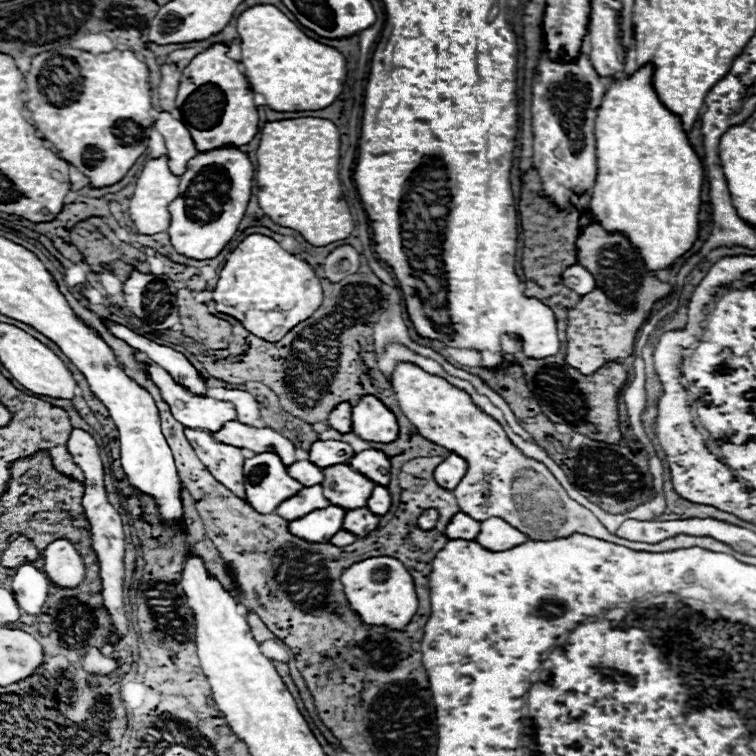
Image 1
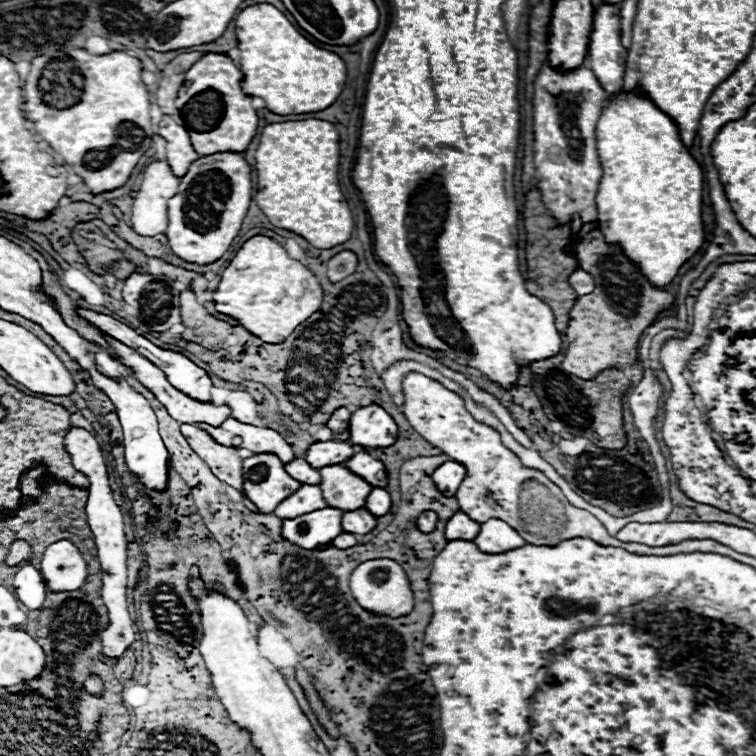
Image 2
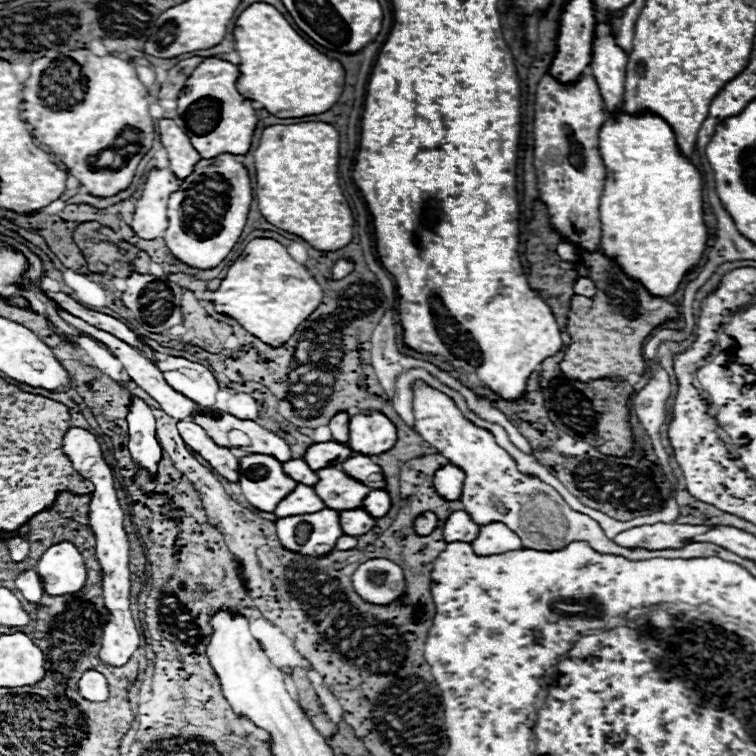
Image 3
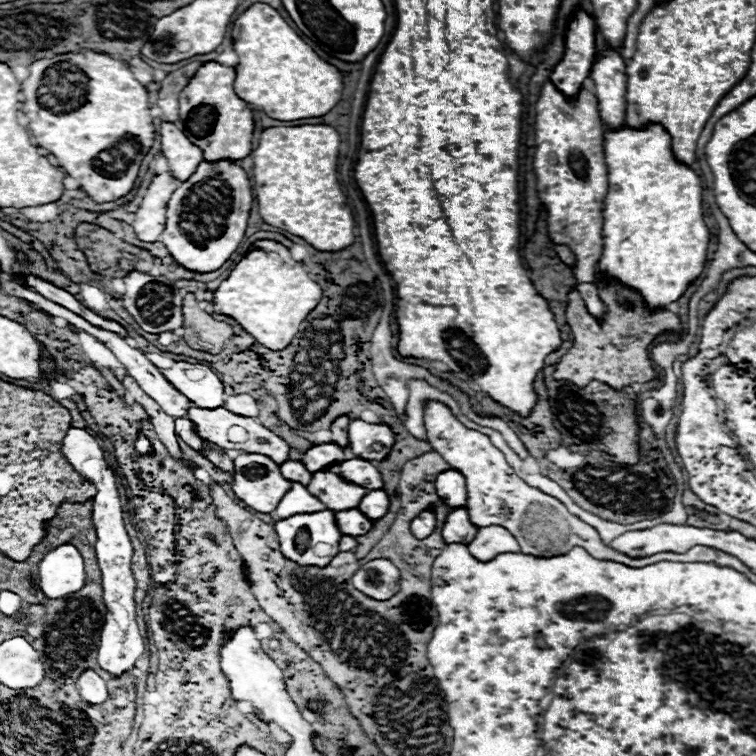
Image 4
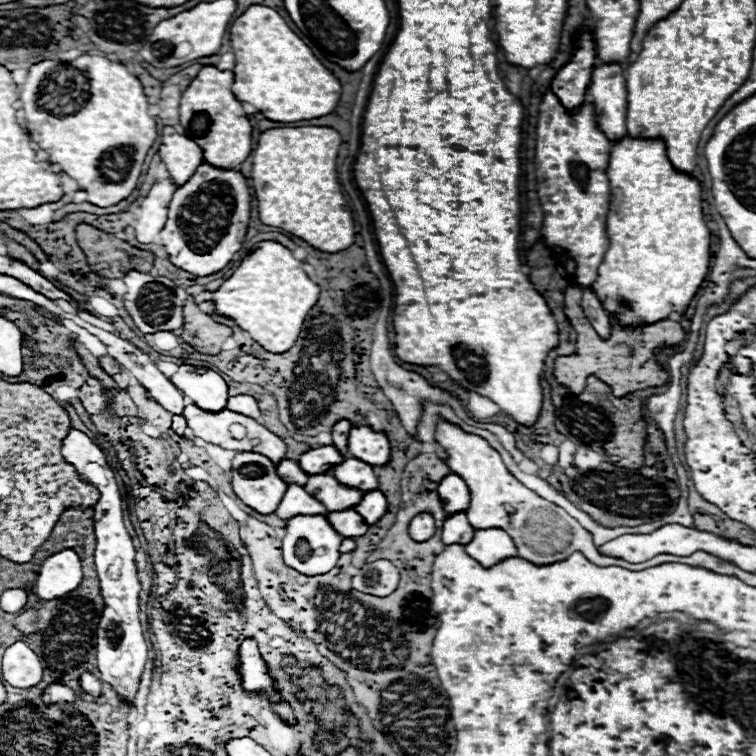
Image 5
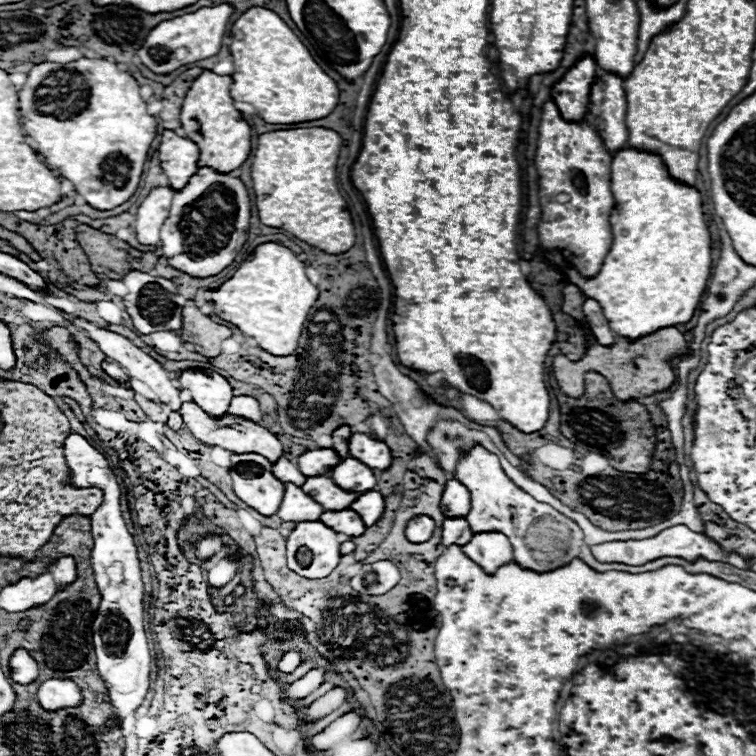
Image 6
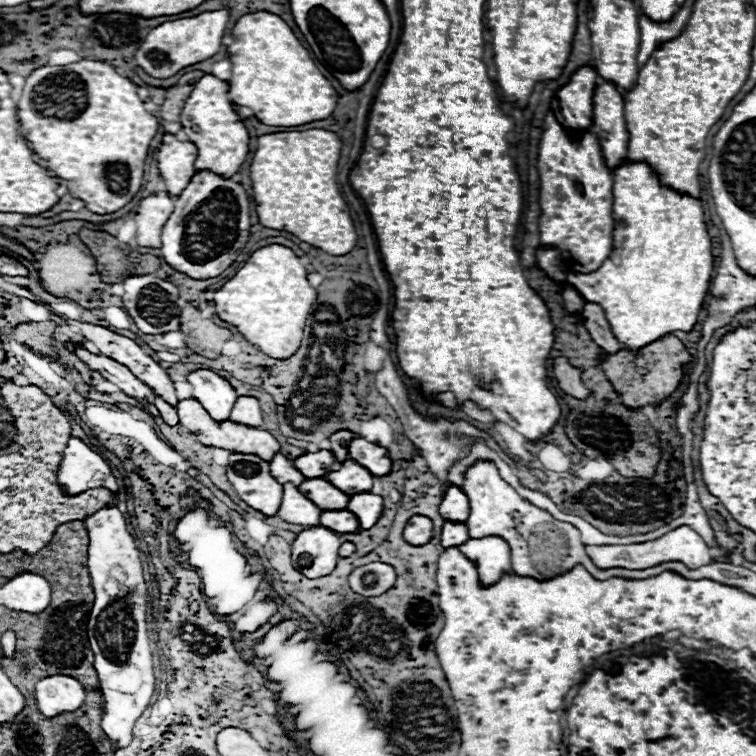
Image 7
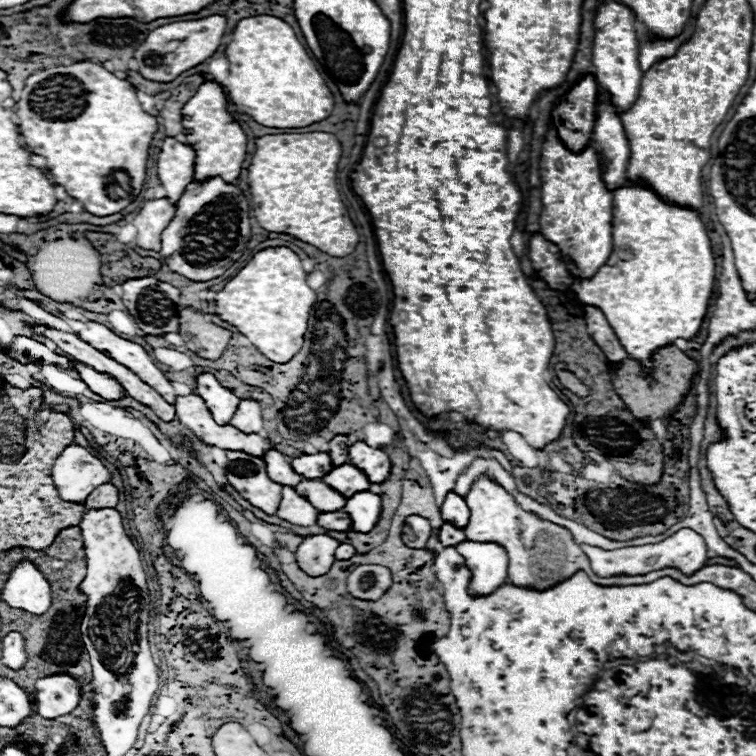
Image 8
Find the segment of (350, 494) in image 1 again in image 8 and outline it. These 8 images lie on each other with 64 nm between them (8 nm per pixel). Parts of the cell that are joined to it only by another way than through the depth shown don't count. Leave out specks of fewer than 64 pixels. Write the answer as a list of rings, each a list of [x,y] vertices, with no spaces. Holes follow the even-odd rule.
[[[302,480],[296,486],[296,492],[310,504],[314,504],[318,512],[336,512],[346,504],[346,498],[322,480]]]

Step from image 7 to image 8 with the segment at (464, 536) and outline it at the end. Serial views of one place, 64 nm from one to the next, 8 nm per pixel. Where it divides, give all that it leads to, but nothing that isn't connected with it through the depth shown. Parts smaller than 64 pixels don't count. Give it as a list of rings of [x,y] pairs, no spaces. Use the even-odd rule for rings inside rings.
[[[446,522],[440,528],[438,540],[440,540],[442,546],[456,546],[456,544],[460,544],[460,542],[466,540],[466,532],[464,532],[464,528],[456,528],[456,526],[452,526],[452,524]]]

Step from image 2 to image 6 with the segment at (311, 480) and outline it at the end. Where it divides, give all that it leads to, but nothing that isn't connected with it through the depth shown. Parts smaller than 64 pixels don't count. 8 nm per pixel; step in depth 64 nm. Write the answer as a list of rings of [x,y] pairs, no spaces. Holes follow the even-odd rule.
[[[280,458],[278,462],[274,462],[274,476],[278,476],[278,480],[282,482],[290,480],[292,484],[298,484],[298,486],[306,482],[306,476],[300,472],[300,468],[286,458]]]

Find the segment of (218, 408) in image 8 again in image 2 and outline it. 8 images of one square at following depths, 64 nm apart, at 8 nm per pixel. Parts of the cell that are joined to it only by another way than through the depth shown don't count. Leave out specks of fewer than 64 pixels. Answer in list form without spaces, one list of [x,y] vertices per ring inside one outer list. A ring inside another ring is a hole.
[[[80,308],[78,312],[80,312],[80,316],[84,316],[86,320],[90,320],[92,324],[96,324],[96,326],[98,326],[102,332],[106,332],[108,336],[114,336],[116,340],[122,340],[122,344],[134,348],[136,352],[140,352],[142,356],[146,356],[152,364],[158,364],[158,368],[162,368],[162,372],[168,376],[170,384],[172,384],[174,388],[178,388],[180,392],[186,392],[186,394],[192,396],[194,400],[202,400],[202,402],[210,402],[210,400],[212,400],[212,396],[210,396],[210,390],[212,390],[212,380],[210,380],[210,376],[206,374],[206,370],[202,370],[202,368],[198,368],[194,362],[190,362],[184,354],[158,348],[156,344],[152,344],[150,340],[146,340],[144,336],[140,336],[140,334],[138,334],[136,330],[132,330],[130,326],[126,326],[126,324],[122,324],[122,322],[110,318],[110,316],[96,314],[96,312],[92,312],[92,310],[82,310],[82,308]]]

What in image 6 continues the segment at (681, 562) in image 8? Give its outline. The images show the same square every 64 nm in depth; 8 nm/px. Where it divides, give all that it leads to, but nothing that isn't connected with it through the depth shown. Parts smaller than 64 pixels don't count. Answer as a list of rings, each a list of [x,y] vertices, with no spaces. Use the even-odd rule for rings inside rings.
[[[684,524],[670,526],[670,528],[662,530],[660,534],[652,536],[652,538],[644,538],[644,540],[626,540],[626,542],[616,540],[616,542],[596,544],[596,546],[592,546],[592,554],[600,562],[624,562],[630,566],[640,566],[640,564],[646,564],[646,562],[662,558],[662,556],[678,556],[678,558],[686,558],[686,560],[696,560],[698,556],[704,556],[708,560],[722,560],[722,562],[734,564],[736,568],[750,568],[750,564],[752,564],[752,558],[742,558],[738,552],[726,552],[714,540],[710,540],[706,534],[692,532]]]

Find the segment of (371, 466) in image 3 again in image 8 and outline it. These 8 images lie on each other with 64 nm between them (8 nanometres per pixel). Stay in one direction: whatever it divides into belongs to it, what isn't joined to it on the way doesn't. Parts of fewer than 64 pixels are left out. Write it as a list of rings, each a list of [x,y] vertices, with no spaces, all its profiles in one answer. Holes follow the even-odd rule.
[[[350,462],[342,466],[334,466],[326,476],[322,476],[322,480],[326,480],[330,488],[342,492],[342,496],[346,498],[370,488],[370,480],[366,478],[366,474],[360,468],[354,468],[354,464]]]

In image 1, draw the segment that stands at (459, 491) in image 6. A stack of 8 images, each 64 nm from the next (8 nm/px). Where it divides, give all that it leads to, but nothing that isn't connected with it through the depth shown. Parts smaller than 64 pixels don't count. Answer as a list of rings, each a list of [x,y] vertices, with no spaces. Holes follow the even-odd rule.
[[[450,452],[450,456],[442,464],[438,464],[438,468],[434,470],[434,478],[442,488],[456,488],[464,472],[466,472],[466,460]]]

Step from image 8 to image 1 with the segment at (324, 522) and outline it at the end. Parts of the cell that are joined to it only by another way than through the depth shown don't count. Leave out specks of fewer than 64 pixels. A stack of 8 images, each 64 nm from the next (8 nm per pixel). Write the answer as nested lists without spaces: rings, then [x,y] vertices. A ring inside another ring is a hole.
[[[356,508],[346,512],[342,528],[352,532],[354,536],[366,538],[374,528],[378,528],[378,524],[380,524],[380,518],[374,512],[370,512],[368,508]]]

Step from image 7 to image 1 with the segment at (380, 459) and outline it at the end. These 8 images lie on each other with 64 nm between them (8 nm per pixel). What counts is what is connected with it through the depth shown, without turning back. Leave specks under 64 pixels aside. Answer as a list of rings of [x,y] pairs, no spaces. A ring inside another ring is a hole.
[[[364,396],[352,408],[352,430],[368,442],[394,442],[398,420],[376,396]]]

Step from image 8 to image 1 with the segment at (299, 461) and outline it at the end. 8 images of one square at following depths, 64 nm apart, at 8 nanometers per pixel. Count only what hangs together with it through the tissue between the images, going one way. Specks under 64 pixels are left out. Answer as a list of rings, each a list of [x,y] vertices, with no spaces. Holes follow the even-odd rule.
[[[318,440],[310,448],[310,462],[318,464],[320,468],[330,466],[330,464],[344,464],[348,462],[356,452],[352,450],[350,444],[342,440]]]

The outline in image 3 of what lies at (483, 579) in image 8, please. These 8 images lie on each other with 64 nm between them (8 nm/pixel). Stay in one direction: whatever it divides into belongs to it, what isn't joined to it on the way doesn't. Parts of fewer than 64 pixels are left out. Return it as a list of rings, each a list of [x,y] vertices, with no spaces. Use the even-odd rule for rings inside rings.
[[[490,522],[486,526],[480,526],[480,532],[476,540],[472,542],[472,548],[480,556],[490,556],[490,554],[502,554],[510,550],[520,550],[522,540],[506,524],[502,522]]]

